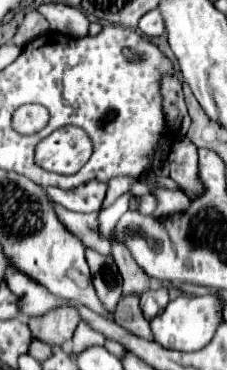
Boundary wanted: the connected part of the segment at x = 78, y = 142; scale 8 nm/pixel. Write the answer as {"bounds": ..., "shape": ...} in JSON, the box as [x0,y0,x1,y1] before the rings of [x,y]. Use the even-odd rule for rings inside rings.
{"bounds":[34,127,92,169],"shape":[[[62,127],[36,145],[34,161],[42,169],[80,169],[84,163],[82,153],[92,153],[86,131]]]}

